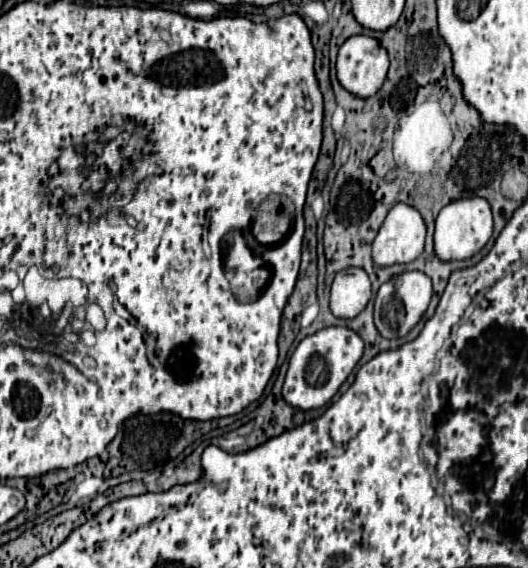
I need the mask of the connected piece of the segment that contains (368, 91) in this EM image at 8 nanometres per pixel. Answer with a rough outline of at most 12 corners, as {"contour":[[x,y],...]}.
{"contour":[[354,35],[338,51],[340,85],[370,99],[388,73],[388,53]]}

